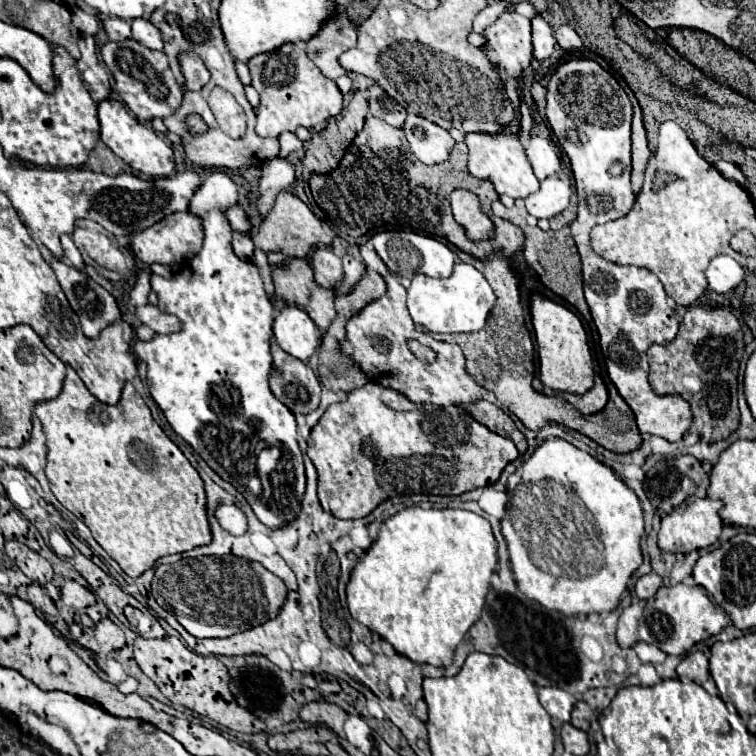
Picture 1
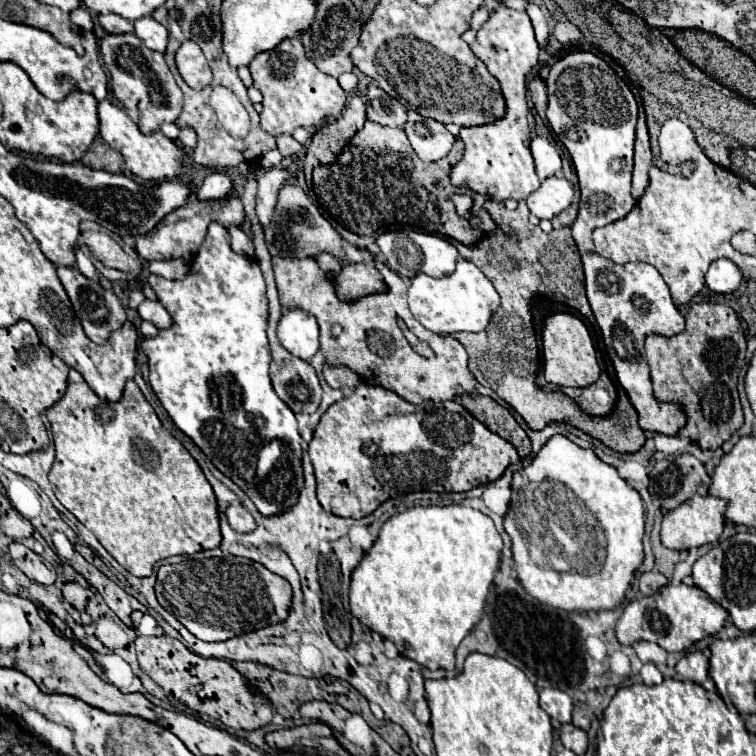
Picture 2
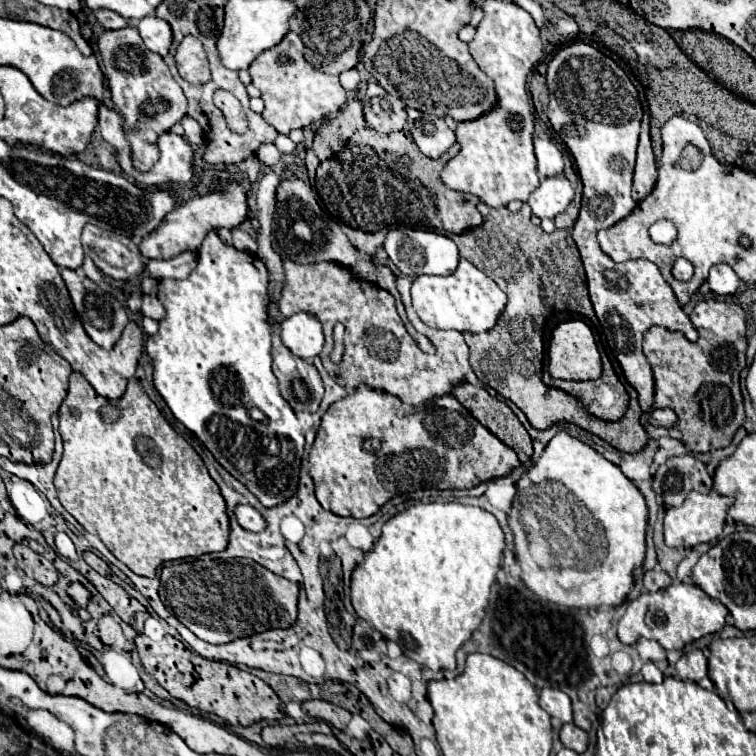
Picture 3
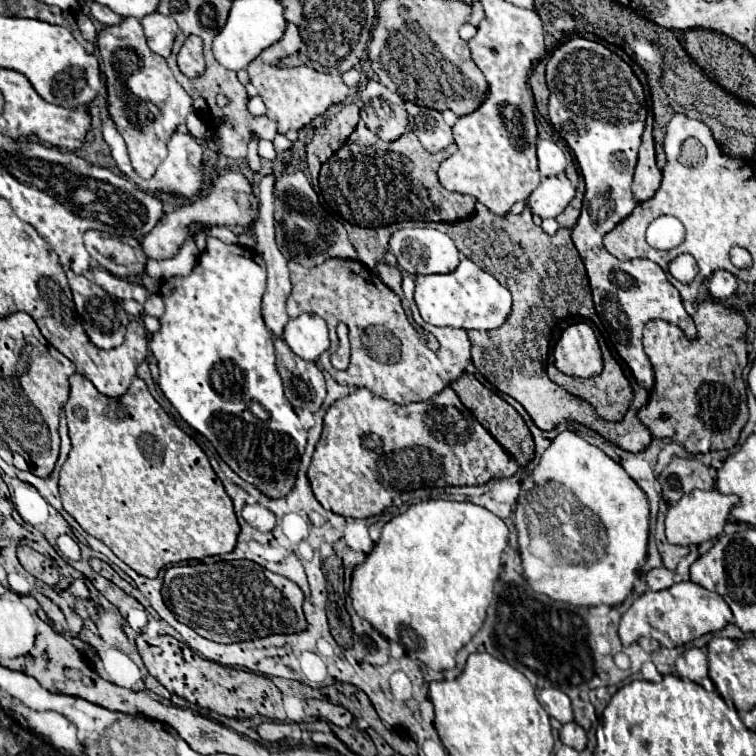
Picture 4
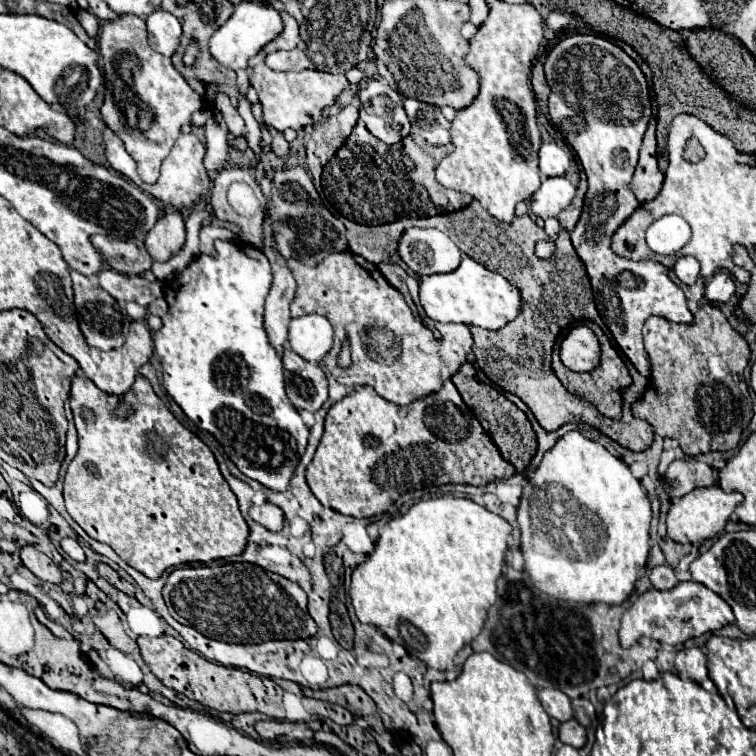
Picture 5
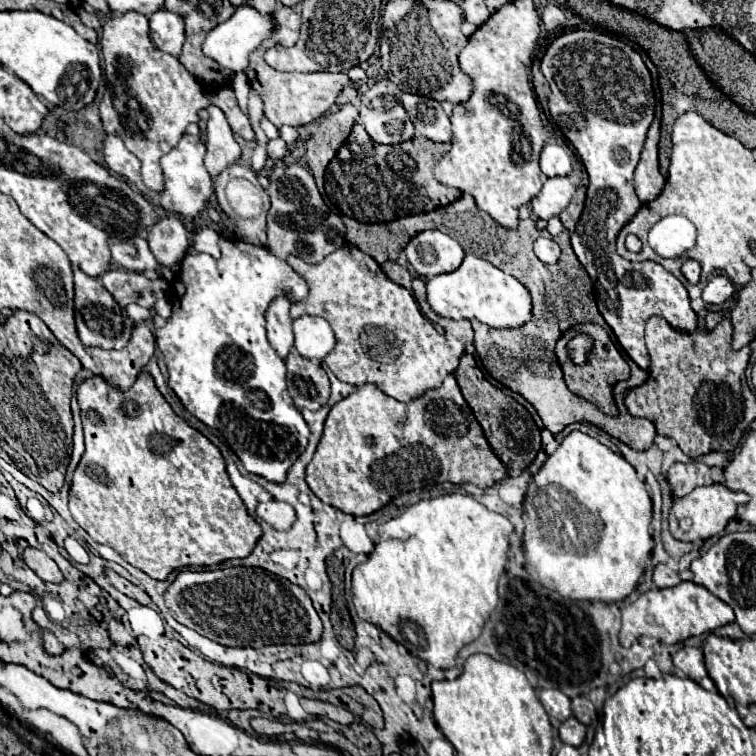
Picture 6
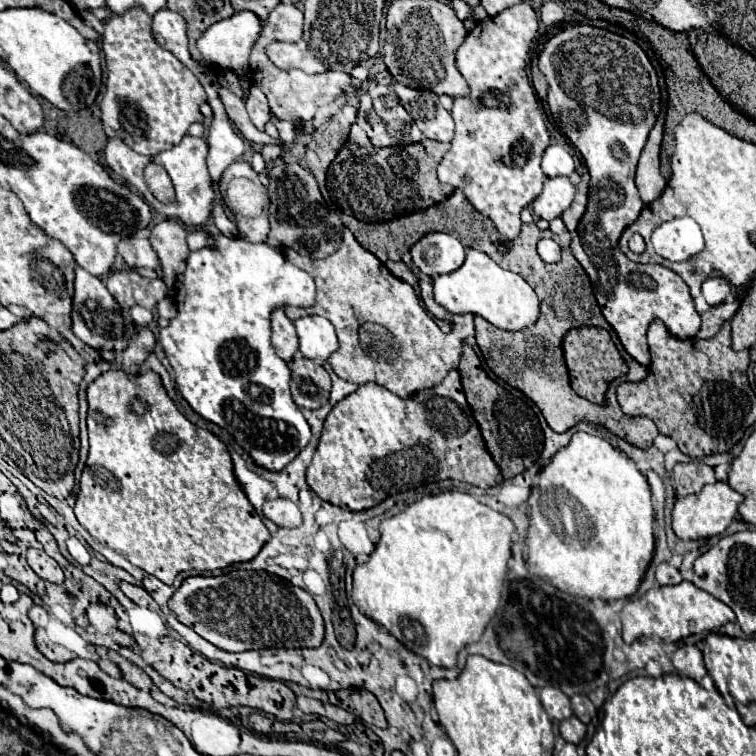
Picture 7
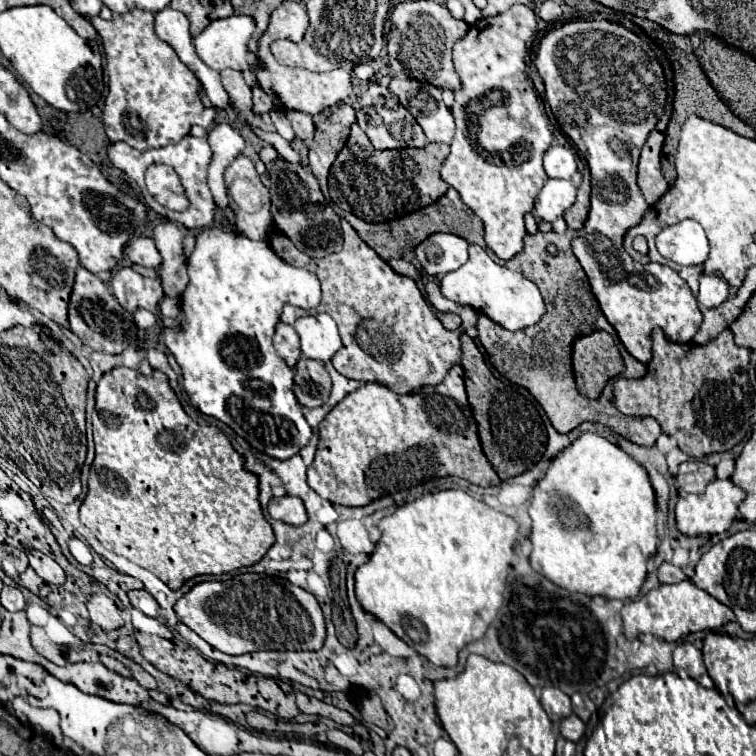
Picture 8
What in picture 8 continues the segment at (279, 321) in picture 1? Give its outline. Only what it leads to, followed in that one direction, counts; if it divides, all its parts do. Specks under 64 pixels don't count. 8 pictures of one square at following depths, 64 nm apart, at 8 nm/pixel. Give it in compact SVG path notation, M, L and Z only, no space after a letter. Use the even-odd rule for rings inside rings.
M308 314L298 318L294 328L300 334L302 354L312 360L328 362L342 346L336 322L328 314Z

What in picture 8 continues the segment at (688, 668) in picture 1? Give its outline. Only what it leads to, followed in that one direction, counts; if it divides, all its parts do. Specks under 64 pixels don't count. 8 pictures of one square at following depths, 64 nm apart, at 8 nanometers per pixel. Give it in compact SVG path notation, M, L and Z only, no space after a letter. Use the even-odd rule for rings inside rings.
M690 642L676 644L676 650L674 650L674 666L686 670L688 676L694 678L694 680L698 680L706 672L704 662L702 662L700 648L696 648Z

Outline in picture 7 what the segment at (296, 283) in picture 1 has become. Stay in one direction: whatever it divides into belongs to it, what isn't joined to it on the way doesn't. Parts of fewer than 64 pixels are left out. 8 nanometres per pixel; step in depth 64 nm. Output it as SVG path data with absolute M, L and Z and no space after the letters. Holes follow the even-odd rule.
M346 227L343 230L340 250L328 258L312 260L300 256L292 248L286 248L284 256L294 266L308 270L316 280L318 288L316 304L312 308L286 306L286 316L290 320L296 320L300 316L320 314L332 320L332 324L336 326L340 348L328 358L328 362L340 378L354 384L376 382L394 392L396 396L406 398L418 390L440 384L450 370L458 368L463 343L456 341L452 334L444 334L434 318L452 320L454 334L464 340L474 336L474 316L456 316L446 308L440 308L440 304L432 300L430 276L420 274L420 300L408 282L390 274L390 270L372 252L360 246L360 242ZM360 326L364 340L362 346L358 342Z

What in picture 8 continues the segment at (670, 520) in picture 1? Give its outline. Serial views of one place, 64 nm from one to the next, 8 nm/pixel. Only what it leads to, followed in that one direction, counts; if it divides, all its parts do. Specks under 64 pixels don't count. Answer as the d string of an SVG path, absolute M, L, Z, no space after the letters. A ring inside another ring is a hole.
M714 480L708 484L704 494L680 494L676 502L676 524L678 530L686 536L698 536L698 534L722 534L726 532L736 514L738 506L746 498L746 492L738 488L732 480Z

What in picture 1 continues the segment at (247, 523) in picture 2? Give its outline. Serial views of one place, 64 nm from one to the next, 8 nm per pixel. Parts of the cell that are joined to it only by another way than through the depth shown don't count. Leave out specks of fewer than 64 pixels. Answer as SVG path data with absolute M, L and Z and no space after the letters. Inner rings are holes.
M224 502L216 512L216 518L220 520L222 528L228 530L230 534L234 536L240 536L248 530L248 520L246 520L246 514L234 504L234 502Z

